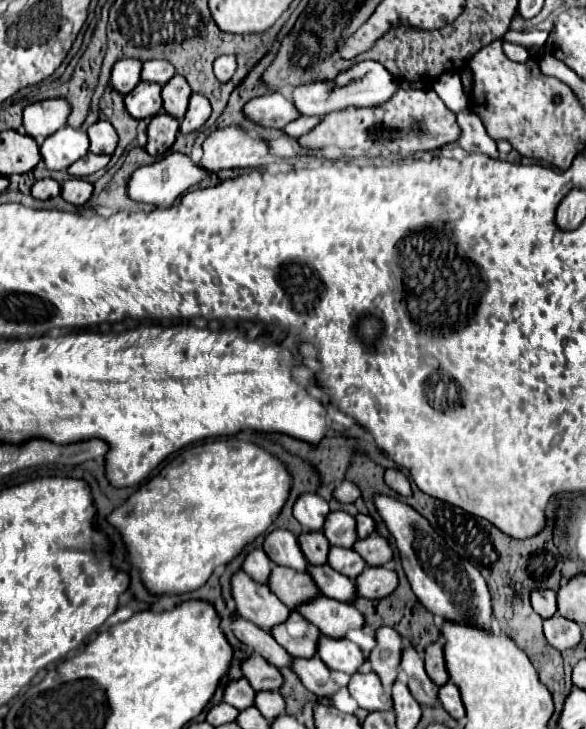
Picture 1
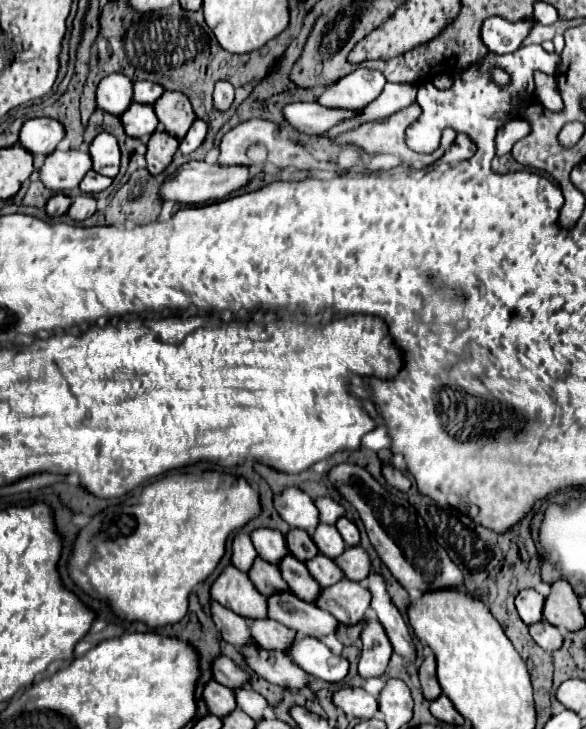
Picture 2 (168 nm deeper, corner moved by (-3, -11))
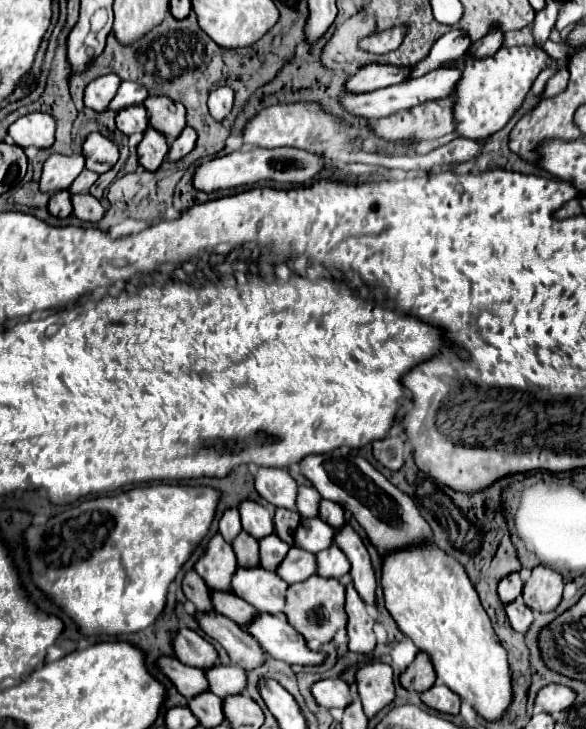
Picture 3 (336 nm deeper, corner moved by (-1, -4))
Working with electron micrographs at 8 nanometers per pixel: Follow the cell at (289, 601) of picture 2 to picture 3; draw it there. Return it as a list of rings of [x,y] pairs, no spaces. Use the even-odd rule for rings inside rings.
[[[238,567],[232,577],[232,593],[262,613],[284,611],[286,587],[286,581],[262,567]]]

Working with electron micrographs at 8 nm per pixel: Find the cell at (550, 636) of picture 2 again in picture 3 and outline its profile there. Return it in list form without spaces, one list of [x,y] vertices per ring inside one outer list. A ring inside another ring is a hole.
[[[516,597],[516,601],[512,601],[512,603],[506,603],[504,611],[506,611],[506,617],[508,617],[512,629],[518,633],[524,633],[528,629],[528,625],[534,621],[532,611],[524,605],[524,601],[520,597]]]

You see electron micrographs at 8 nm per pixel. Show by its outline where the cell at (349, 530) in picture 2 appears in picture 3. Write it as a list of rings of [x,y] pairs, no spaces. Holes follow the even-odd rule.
[[[322,499],[320,501],[320,519],[324,519],[328,525],[332,525],[334,529],[342,527],[346,521],[344,521],[344,509],[338,507],[334,501],[326,501]]]

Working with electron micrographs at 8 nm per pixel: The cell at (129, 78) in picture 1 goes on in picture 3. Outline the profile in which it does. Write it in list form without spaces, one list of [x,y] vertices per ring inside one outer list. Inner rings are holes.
[[[112,73],[94,79],[84,91],[84,105],[94,111],[106,111],[112,97],[118,91],[118,85],[120,85],[120,77]]]

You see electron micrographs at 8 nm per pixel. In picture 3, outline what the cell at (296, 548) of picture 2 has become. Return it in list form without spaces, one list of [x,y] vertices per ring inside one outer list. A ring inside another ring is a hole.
[[[276,509],[274,513],[274,531],[276,535],[286,541],[288,545],[294,543],[294,529],[300,523],[300,515],[298,511],[290,511],[290,509]]]

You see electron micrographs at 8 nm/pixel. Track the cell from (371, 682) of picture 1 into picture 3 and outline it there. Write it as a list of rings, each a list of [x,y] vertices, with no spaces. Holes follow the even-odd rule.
[[[338,677],[336,679],[316,681],[310,691],[312,691],[314,701],[320,707],[324,707],[324,709],[330,709],[330,707],[346,707],[352,701],[348,685],[342,679],[338,679]]]

